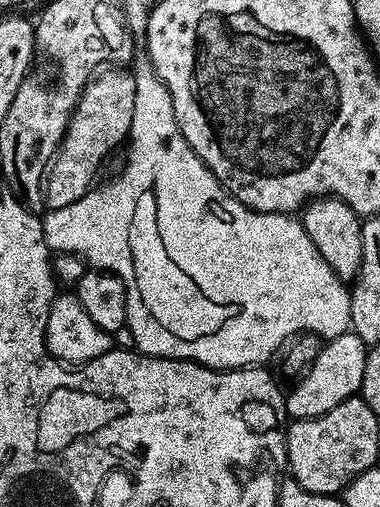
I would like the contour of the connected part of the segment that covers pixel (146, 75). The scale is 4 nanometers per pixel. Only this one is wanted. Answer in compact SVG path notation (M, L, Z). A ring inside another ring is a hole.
M142 60L135 78L135 107L132 111L132 122L126 150L126 167L115 176L111 182L103 186L95 185L89 189L82 199L74 204L65 205L49 211L42 218L44 240L51 251L62 254L79 254L91 262L91 267L102 272L109 272L121 278L126 285L127 292L127 327L135 336L136 347L141 353L150 354L153 358L183 358L186 362L199 362L209 370L244 370L247 366L262 366L279 353L280 347L287 340L309 332L317 334L319 339L329 340L347 333L350 325L350 290L347 283L337 278L328 268L328 260L320 256L316 244L308 236L301 221L289 214L259 214L257 210L250 210L243 202L237 202L228 191L216 180L213 172L202 163L200 156L184 140L178 127L176 112L172 108L172 96L168 88L160 81L149 61Z

